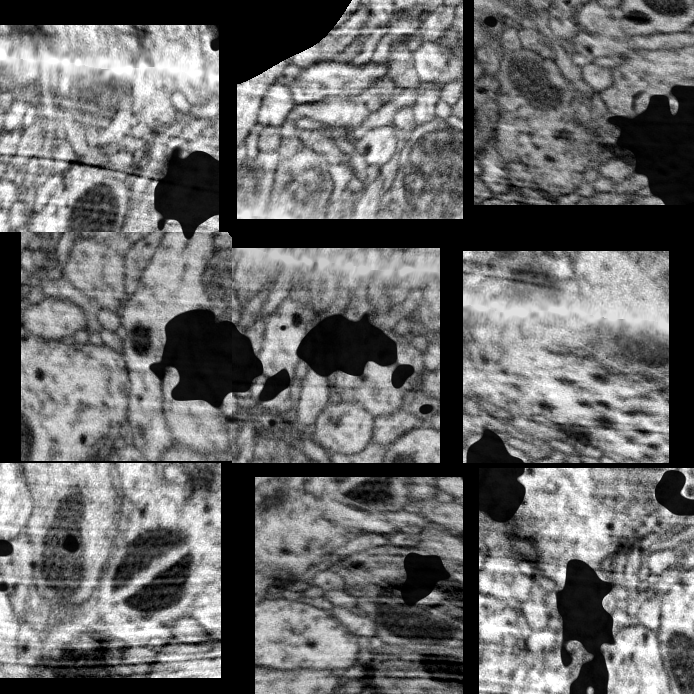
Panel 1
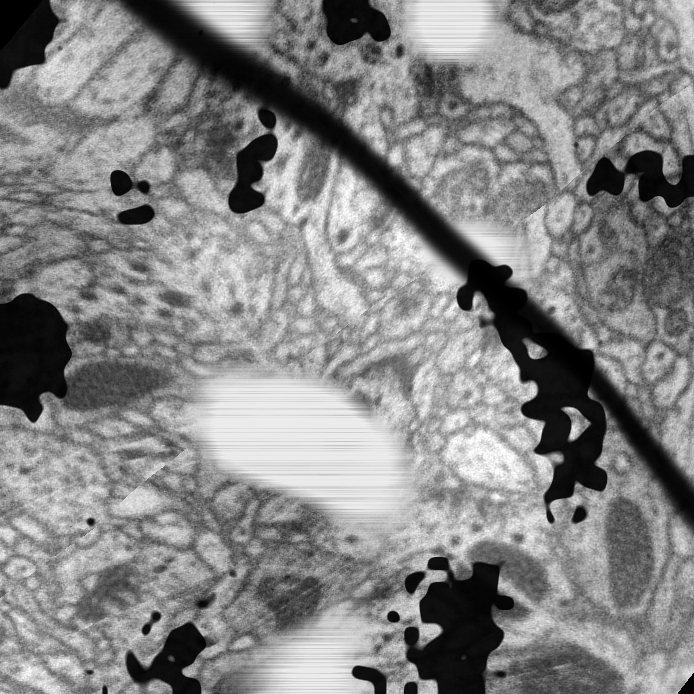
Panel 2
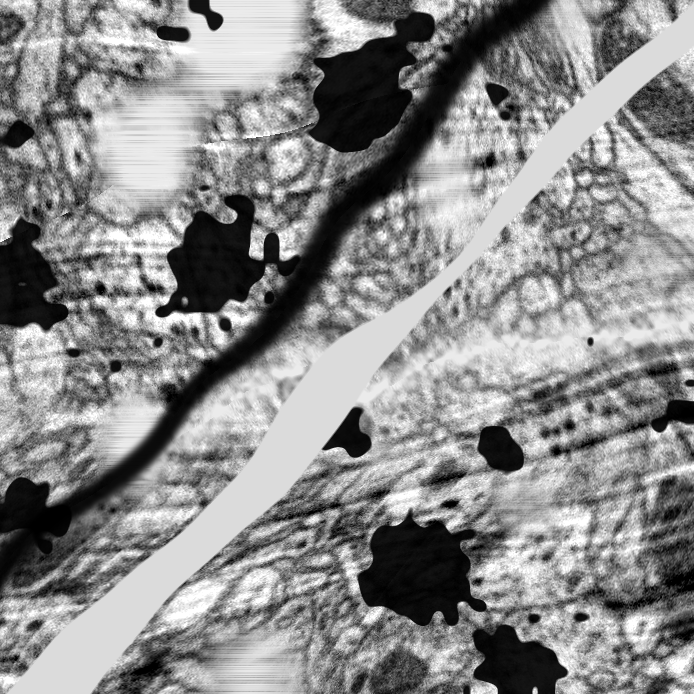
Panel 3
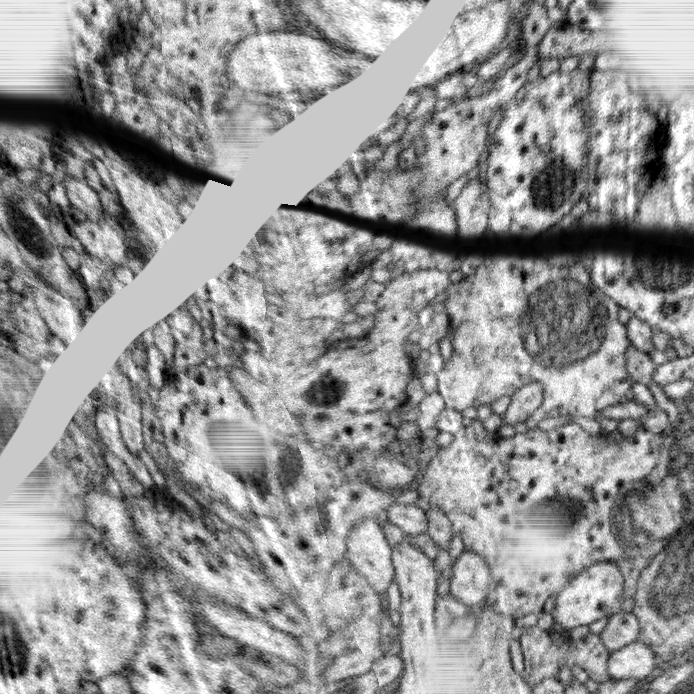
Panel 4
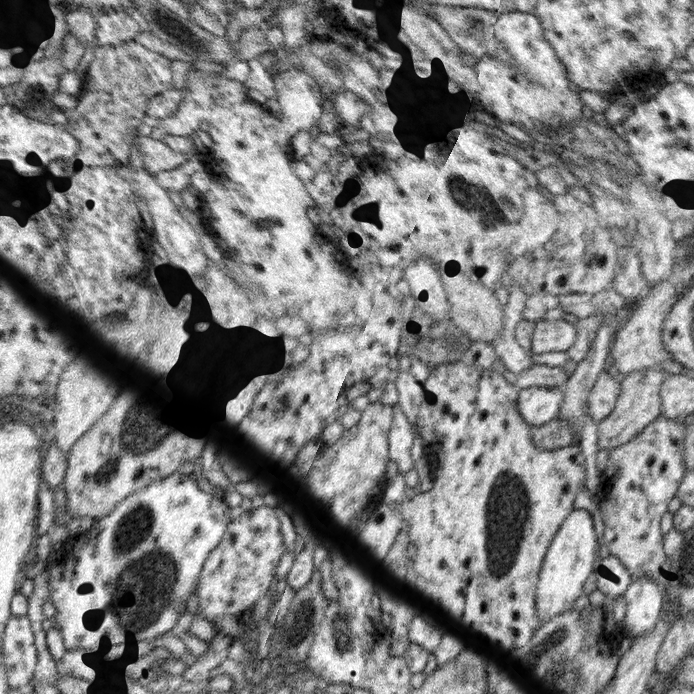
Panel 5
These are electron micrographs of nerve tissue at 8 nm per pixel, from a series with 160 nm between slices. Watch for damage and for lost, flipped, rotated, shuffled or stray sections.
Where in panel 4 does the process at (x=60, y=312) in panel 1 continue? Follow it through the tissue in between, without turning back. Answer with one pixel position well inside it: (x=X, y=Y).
(x=472, y=211)

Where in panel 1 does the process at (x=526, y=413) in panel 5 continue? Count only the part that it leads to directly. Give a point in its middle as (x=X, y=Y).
(x=346, y=429)

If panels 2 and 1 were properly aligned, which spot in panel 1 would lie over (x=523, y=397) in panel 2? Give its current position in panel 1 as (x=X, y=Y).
(x=380, y=397)

